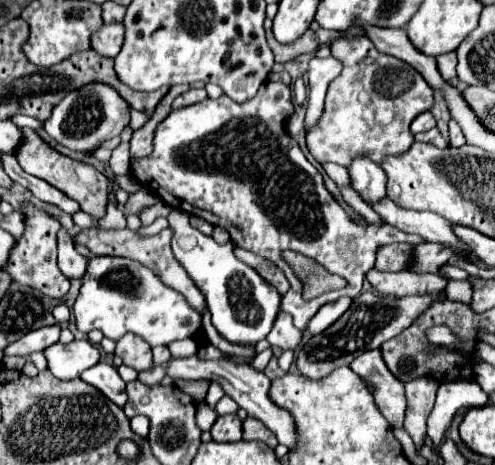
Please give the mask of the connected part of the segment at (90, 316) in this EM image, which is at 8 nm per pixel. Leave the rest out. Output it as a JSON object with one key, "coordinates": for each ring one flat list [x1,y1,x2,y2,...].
{"coordinates":[[93,257,89,261,79,297,73,305,73,313,77,319,77,329,81,333,99,329,107,339,113,339,113,341,119,341,125,333,135,333,141,339,145,339,151,347,171,343,175,339,193,337,201,328,201,313,193,309,179,291,165,285,149,267,125,257]]}

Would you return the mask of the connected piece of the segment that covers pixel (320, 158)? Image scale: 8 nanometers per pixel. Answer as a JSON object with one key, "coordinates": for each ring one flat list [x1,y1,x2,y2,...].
{"coordinates":[[351,37,351,39,335,39,331,43,331,55,343,61,343,71,337,79,329,83,327,99,325,99,325,113,321,121,307,133,307,147,309,153,317,163,339,163,343,167,349,167,349,163,355,157,367,157,375,163,381,163,387,155,401,155,409,151,413,145,413,133,409,131,411,121,423,113,429,111,435,103,433,95,435,89,429,87,425,79,407,63,379,53,369,37]]}

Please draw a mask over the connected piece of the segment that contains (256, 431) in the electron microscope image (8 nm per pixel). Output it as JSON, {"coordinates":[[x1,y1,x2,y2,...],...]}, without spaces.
{"coordinates":[[247,417,243,421,243,439,245,441,263,441,271,449,275,449,279,443,277,437,273,435,273,431,269,431,263,423,257,423,257,419,253,419,253,417]]}

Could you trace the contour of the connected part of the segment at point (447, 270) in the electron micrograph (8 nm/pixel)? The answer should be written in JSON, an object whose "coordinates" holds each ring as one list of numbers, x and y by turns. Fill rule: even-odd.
{"coordinates":[[443,265,441,269,439,269,439,273,445,277,445,279,467,279,469,275,463,271,463,269,457,269,457,267,451,267,451,265]]}

